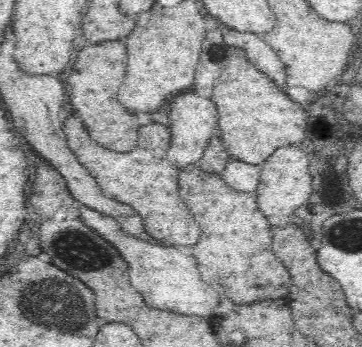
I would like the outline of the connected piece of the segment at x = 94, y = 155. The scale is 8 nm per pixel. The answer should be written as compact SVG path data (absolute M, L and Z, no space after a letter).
M70 110L71 114L63 123L69 148L76 154L78 161L88 170L90 175L93 175L100 186L101 192L109 198L115 198L116 201L128 203L132 205L140 217L144 219L146 232L150 236L166 241L166 245L194 245L200 239L200 227L194 221L194 215L190 213L190 209L186 207L186 203L178 197L178 169L172 167L166 161L166 151L170 145L171 129L160 123L152 123L144 127L144 147L136 147L130 153L114 153L110 149L103 148L96 140L93 140L88 134L86 125L82 123L82 119L78 115L72 115L74 111Z

